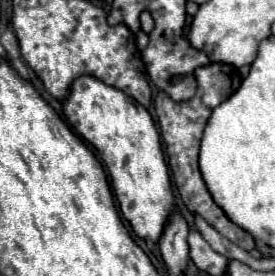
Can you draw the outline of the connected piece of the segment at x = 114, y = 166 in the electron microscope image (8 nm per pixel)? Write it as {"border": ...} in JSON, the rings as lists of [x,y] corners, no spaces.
{"border":[[[78,76],[70,86],[68,96],[62,100],[62,112],[70,126],[86,142],[94,144],[106,164],[120,212],[130,222],[136,236],[156,242],[174,210],[174,194],[154,120],[142,104],[128,100],[128,94],[94,76]]]}

